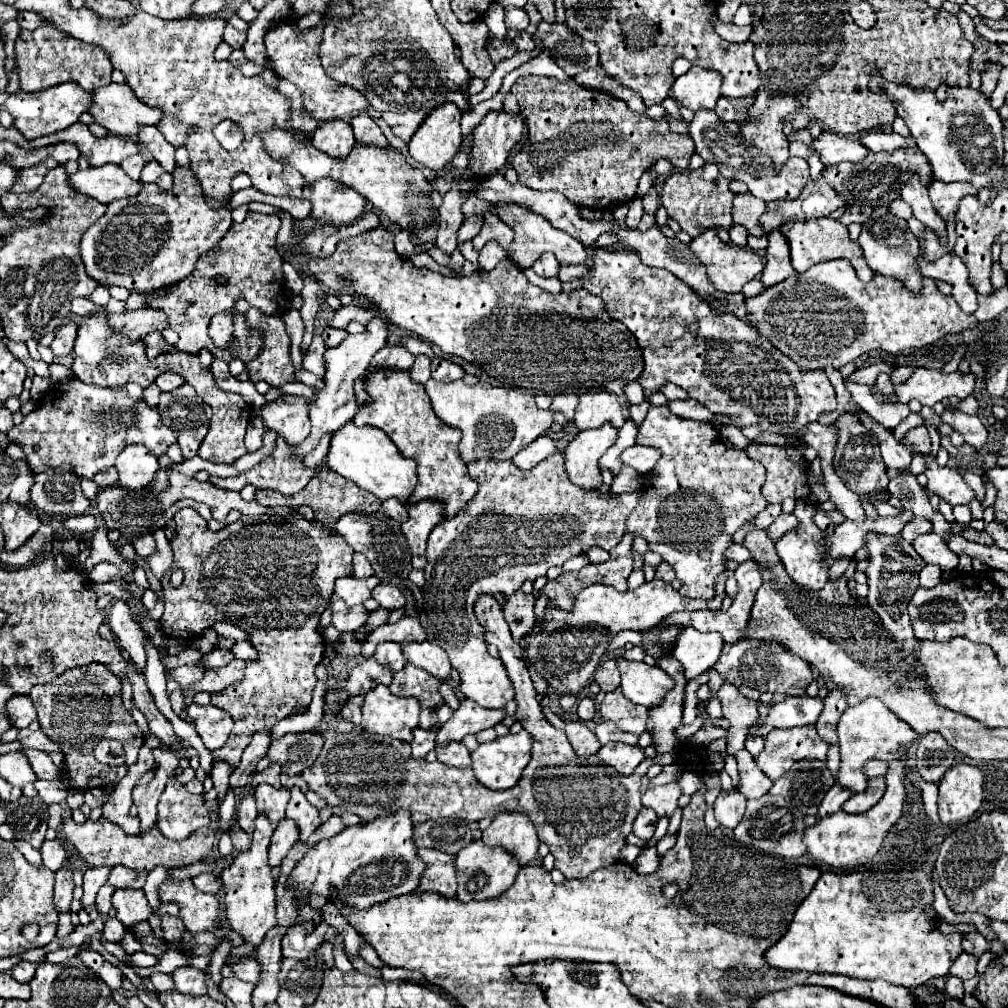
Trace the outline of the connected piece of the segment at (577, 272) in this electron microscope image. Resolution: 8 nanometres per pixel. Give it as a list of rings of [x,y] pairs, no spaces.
[[[560,264],[559,279],[562,282],[569,282],[574,278],[581,278],[588,274],[589,268],[586,265]]]

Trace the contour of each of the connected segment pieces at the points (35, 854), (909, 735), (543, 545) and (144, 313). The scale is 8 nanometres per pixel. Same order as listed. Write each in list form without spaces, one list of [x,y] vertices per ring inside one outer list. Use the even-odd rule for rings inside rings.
[[[16,840],[13,842],[13,845],[20,850],[30,864],[35,867],[41,867],[43,865],[40,852],[38,850],[34,850],[30,844],[23,840]]]
[[[866,698],[858,706],[850,706],[840,716],[840,722],[838,722],[838,746],[840,746],[842,764],[840,764],[840,774],[838,774],[836,782],[854,792],[866,790],[868,776],[862,770],[864,764],[872,758],[884,760],[884,762],[896,760],[898,756],[902,756],[902,748],[910,750],[914,740],[918,740],[918,734],[904,720],[898,720],[898,716],[894,716],[894,712],[890,712],[882,704],[882,700]]]
[[[560,452],[546,458],[532,470],[520,470],[506,460],[478,460],[468,466],[468,474],[478,482],[474,498],[454,516],[442,520],[428,538],[426,558],[426,586],[424,602],[418,618],[426,628],[428,640],[436,642],[450,656],[452,668],[460,674],[460,690],[466,698],[472,698],[482,708],[504,708],[514,698],[514,686],[504,670],[500,658],[492,658],[484,642],[484,626],[474,614],[476,600],[486,592],[520,590],[524,580],[536,580],[544,576],[548,568],[562,566],[566,560],[578,554],[586,554],[588,548],[600,546],[612,550],[626,532],[626,518],[638,506],[640,492],[632,494],[600,494],[598,490],[582,490],[568,480],[564,468],[564,456]]]
[[[134,310],[124,314],[108,314],[112,330],[124,330],[132,340],[144,338],[152,330],[166,330],[168,318],[162,310]]]

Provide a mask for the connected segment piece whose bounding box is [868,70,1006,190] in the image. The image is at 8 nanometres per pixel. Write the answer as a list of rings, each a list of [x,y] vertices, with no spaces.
[[[876,70],[874,74],[870,74],[870,84],[868,88],[872,92],[886,92],[896,108],[896,114],[908,124],[916,146],[924,152],[924,156],[928,158],[928,162],[932,164],[934,170],[934,178],[942,180],[942,182],[970,182],[974,184],[978,190],[988,186],[994,188],[1002,176],[1004,176],[1004,166],[1002,166],[1002,158],[1004,158],[1004,148],[1002,148],[1002,120],[998,116],[998,112],[992,110],[990,100],[986,100],[978,90],[972,88],[948,88],[946,92],[946,100],[940,102],[936,100],[936,94],[930,90],[914,90],[906,84],[900,82],[888,82],[882,78],[882,74]]]

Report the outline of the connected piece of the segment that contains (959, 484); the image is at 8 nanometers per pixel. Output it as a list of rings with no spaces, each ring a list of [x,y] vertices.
[[[924,456],[928,462],[928,484],[924,488],[926,496],[938,496],[940,500],[950,502],[952,506],[958,504],[970,504],[970,500],[974,498],[972,488],[962,480],[962,476],[952,470],[950,466],[938,466],[936,460],[930,460],[930,456]]]

